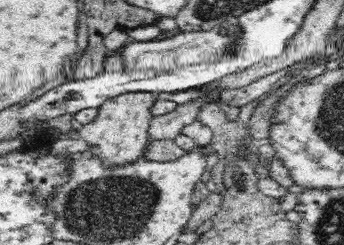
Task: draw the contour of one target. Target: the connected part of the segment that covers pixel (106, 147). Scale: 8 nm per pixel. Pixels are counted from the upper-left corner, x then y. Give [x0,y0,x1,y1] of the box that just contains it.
[75,93,155,168]

